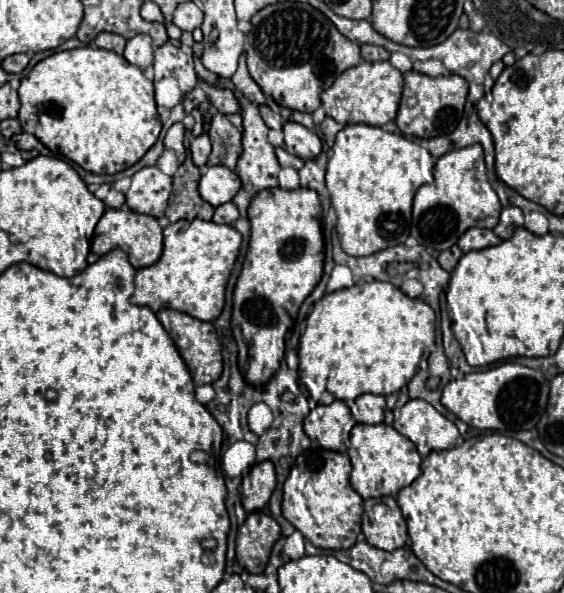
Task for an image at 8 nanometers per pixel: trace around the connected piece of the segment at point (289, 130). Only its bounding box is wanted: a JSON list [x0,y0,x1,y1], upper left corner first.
[283,122,321,160]

